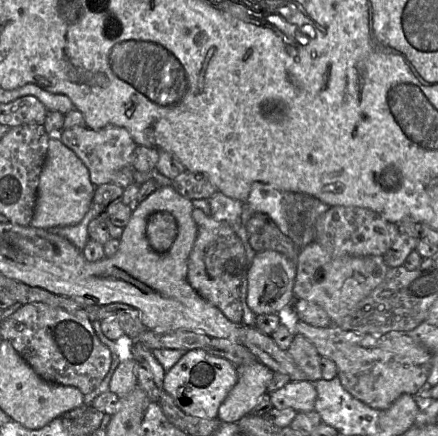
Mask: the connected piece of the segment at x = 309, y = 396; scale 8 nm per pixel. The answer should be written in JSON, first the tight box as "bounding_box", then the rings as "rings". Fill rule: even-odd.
{"bounding_box":[270,380,316,412],"rings":[[[309,380],[290,381],[282,388],[270,393],[270,401],[278,409],[292,408],[299,412],[314,410],[316,388]]]}

